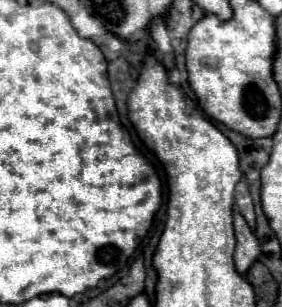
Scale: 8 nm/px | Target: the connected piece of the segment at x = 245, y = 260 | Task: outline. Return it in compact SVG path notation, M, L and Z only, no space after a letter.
M234 210L234 232L236 232L236 252L234 252L234 262L236 270L244 276L250 266L258 260L260 256L260 246L252 230L248 228L246 220L238 210Z

